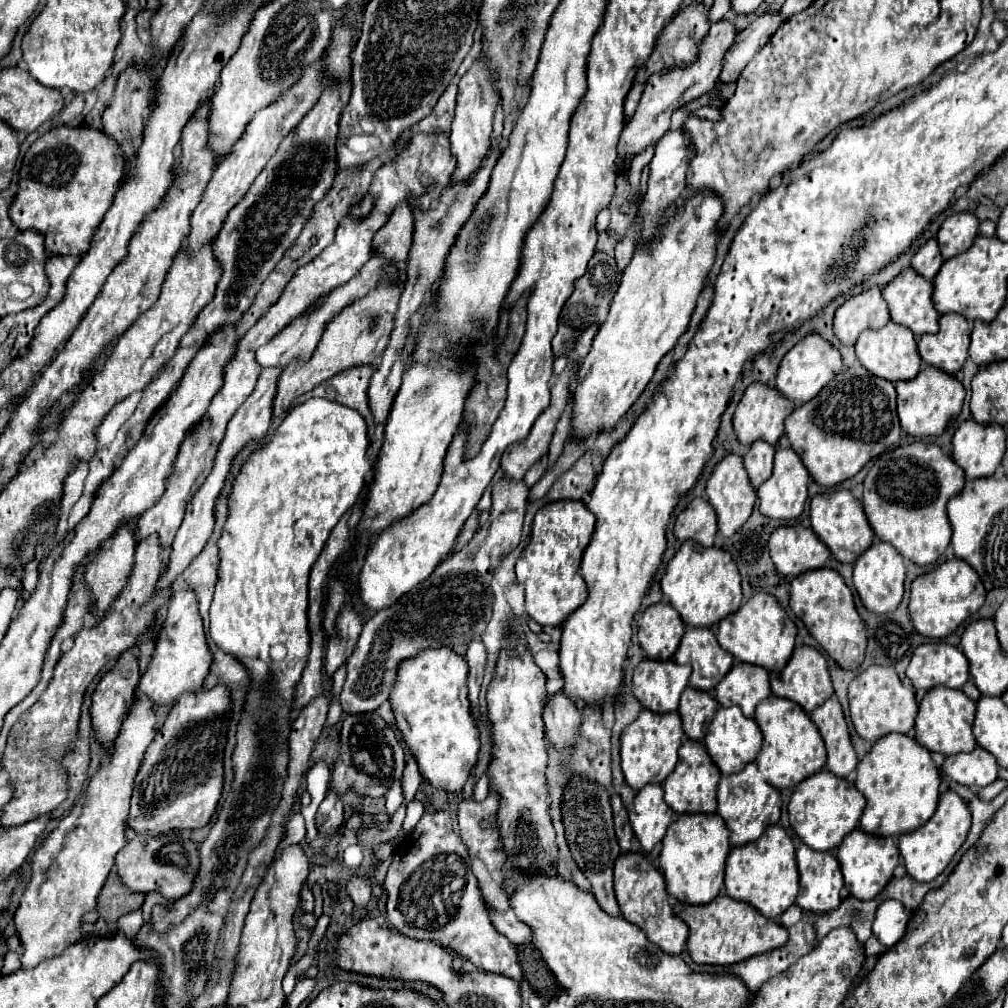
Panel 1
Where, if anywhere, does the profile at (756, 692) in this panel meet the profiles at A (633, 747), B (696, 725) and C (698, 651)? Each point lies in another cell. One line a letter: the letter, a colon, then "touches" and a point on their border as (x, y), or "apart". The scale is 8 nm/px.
A: apart
B: touches (716, 700)
C: touches (722, 677)

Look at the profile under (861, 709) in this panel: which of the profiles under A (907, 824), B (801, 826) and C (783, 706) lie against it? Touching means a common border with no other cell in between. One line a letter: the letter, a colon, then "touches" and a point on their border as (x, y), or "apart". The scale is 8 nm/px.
A: touches (888, 734)
B: apart
C: apart

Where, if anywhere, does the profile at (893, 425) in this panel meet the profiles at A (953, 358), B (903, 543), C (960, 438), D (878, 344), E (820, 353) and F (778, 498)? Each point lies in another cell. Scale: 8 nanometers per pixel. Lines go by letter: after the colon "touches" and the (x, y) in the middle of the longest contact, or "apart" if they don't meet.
A: apart
B: touches (885, 450)
C: apart
D: touches (876, 375)
E: touches (821, 388)
F: touches (802, 462)

